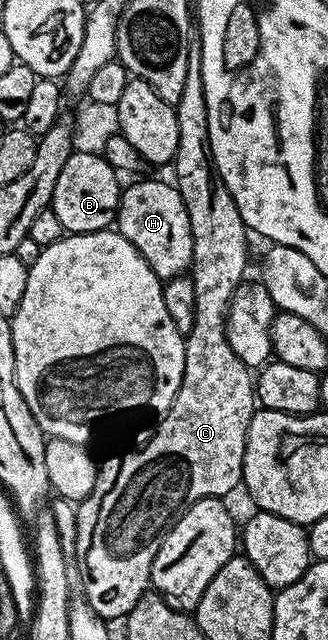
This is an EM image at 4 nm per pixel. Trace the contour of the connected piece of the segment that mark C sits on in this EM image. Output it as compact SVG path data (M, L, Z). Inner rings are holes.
M194 33L189 39L190 45L190 61L186 61L186 86L182 88L182 97L178 97L178 101L174 104L176 108L176 116L178 117L178 153L174 160L174 168L176 167L176 179L174 178L174 185L179 189L182 201L186 205L186 213L190 217L190 233L192 234L192 265L190 274L194 281L194 325L186 333L184 341L184 372L182 373L182 385L178 389L178 393L174 397L172 407L165 411L163 416L155 420L156 427L141 426L141 431L133 430L131 432L132 440L125 445L121 451L116 451L109 457L105 463L99 464L96 480L94 481L94 489L84 499L79 500L76 508L76 553L74 556L74 563L80 566L80 583L84 600L90 605L90 609L94 609L94 613L98 613L98 617L102 617L106 621L123 620L130 613L130 609L134 609L134 605L138 605L138 601L149 590L152 582L152 565L154 563L154 553L158 553L158 549L164 540L164 534L183 517L188 510L193 507L199 499L210 499L213 497L228 497L235 487L241 486L244 477L244 450L246 449L246 437L250 429L250 421L252 416L258 410L258 400L256 397L256 389L254 386L254 375L249 367L242 361L238 361L238 353L234 353L234 349L230 349L230 341L226 341L226 333L224 332L224 322L228 316L228 306L234 297L234 289L238 289L240 283L245 282L246 275L244 270L248 267L248 238L250 232L248 227L242 221L242 213L238 213L238 205L234 201L234 197L230 193L230 189L226 189L226 185L222 181L222 177L216 168L216 162L212 156L210 149L210 121L206 113L206 93L202 85L202 49L199 34Z

